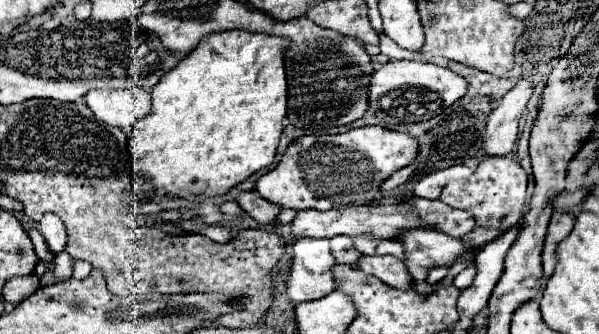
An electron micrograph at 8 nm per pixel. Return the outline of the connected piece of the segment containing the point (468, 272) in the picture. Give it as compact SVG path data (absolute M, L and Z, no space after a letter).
M467 266L465 270L461 270L461 272L455 276L455 280L453 280L453 284L455 284L459 290L463 290L469 282L473 282L473 266Z

